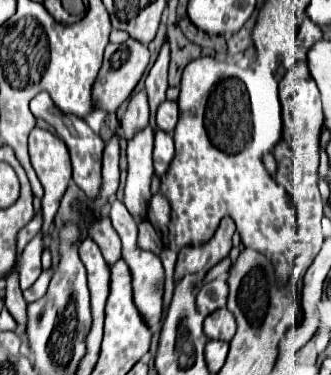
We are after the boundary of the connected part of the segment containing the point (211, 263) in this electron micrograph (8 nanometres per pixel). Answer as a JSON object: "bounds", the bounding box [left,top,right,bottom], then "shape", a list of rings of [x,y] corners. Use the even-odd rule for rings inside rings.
{"bounds":[173,217,235,283],"shape":[[[225,217],[219,223],[219,227],[209,243],[199,245],[199,247],[181,249],[177,263],[175,263],[175,275],[173,275],[175,283],[181,281],[185,275],[195,275],[199,271],[207,273],[211,267],[215,267],[219,261],[223,261],[231,251],[233,233],[235,233],[235,223],[233,223],[233,219]]]}

